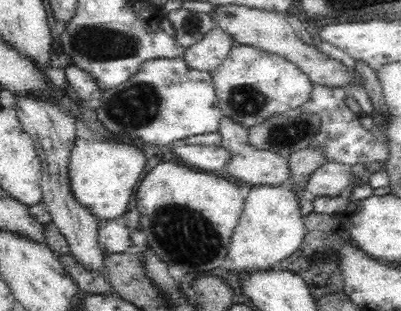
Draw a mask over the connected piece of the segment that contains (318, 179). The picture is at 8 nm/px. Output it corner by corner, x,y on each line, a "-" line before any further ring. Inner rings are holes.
327,162
316,169
308,179
306,190
316,197
338,197
340,191
354,184
351,165
344,162

